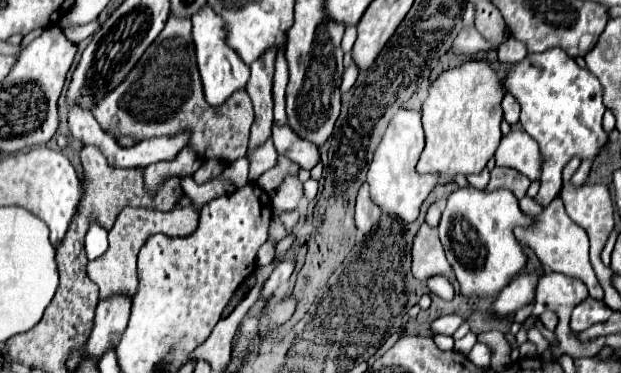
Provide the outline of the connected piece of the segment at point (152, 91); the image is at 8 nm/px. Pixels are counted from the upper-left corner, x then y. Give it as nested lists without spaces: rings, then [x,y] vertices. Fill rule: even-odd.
[[[169,17],[165,29],[145,51],[145,57],[133,67],[133,73],[93,109],[93,117],[111,137],[175,137],[189,131],[187,147],[193,149],[199,159],[225,159],[231,163],[247,153],[253,103],[247,91],[237,91],[221,109],[209,109],[209,105],[205,105],[195,63],[191,21]]]

